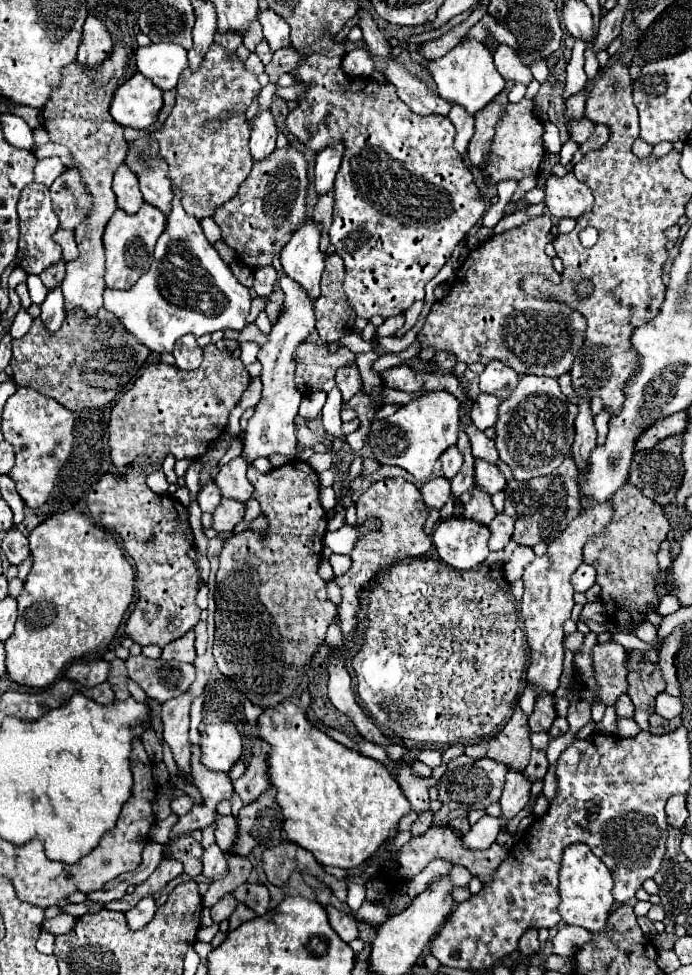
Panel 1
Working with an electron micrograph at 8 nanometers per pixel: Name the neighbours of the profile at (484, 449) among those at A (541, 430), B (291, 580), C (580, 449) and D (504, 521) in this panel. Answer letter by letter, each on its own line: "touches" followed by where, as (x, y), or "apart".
A: touches (496, 448)
B: apart
C: apart
D: apart

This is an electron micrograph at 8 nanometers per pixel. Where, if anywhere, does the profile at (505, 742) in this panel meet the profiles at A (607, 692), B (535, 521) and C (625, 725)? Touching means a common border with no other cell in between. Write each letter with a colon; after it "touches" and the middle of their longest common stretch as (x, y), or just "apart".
A: apart
B: apart
C: apart

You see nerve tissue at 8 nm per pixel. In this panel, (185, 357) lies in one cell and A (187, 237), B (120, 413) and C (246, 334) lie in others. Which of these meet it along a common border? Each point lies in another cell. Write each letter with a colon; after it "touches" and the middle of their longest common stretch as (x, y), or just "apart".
A: touches (182, 337)
B: touches (191, 369)
C: apart

